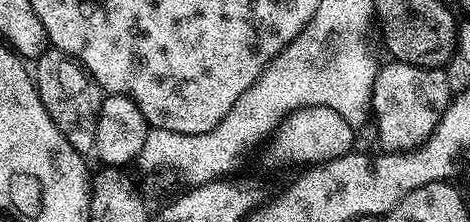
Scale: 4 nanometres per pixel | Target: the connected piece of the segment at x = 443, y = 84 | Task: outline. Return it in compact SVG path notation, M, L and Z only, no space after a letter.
M395 61L382 63L378 68L378 76L374 82L374 98L372 100L373 118L378 118L378 143L383 152L410 151L419 147L436 129L442 114L448 109L452 98L452 88L445 70L439 67L422 67Z

